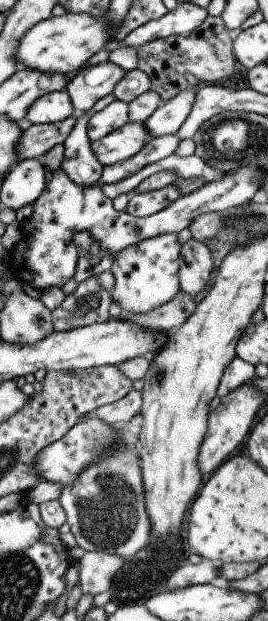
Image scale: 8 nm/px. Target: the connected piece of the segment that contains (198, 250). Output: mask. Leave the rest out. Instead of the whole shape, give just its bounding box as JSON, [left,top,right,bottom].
[178,238,211,298]

